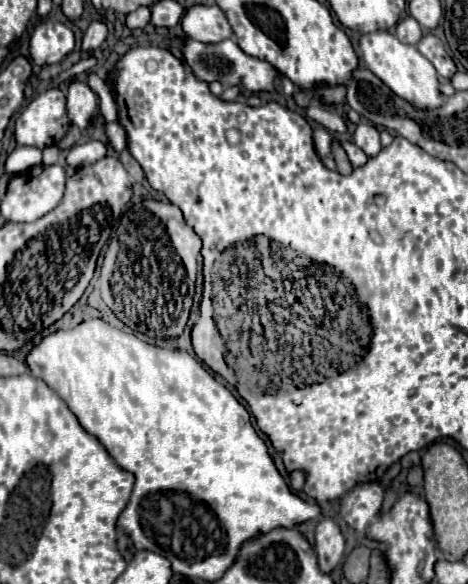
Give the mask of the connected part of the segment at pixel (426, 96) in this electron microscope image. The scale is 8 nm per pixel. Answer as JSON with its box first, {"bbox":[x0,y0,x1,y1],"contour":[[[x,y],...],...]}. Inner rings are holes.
{"bbox":[359,31,443,109],"contour":[[[373,31],[367,35],[361,35],[359,47],[363,53],[365,63],[369,69],[399,97],[407,99],[409,103],[415,103],[415,107],[423,109],[435,109],[443,103],[443,95],[439,93],[439,81],[437,71],[431,65],[429,59],[425,59],[415,45],[401,43],[395,35],[389,31]]]}

